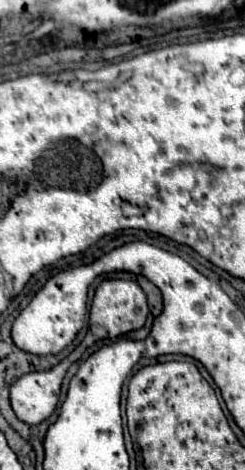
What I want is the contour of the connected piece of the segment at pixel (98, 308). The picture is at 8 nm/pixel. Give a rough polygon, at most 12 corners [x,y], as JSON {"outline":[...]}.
{"outline":[[103,280],[89,320],[111,338],[143,328],[147,296],[135,280]]}

